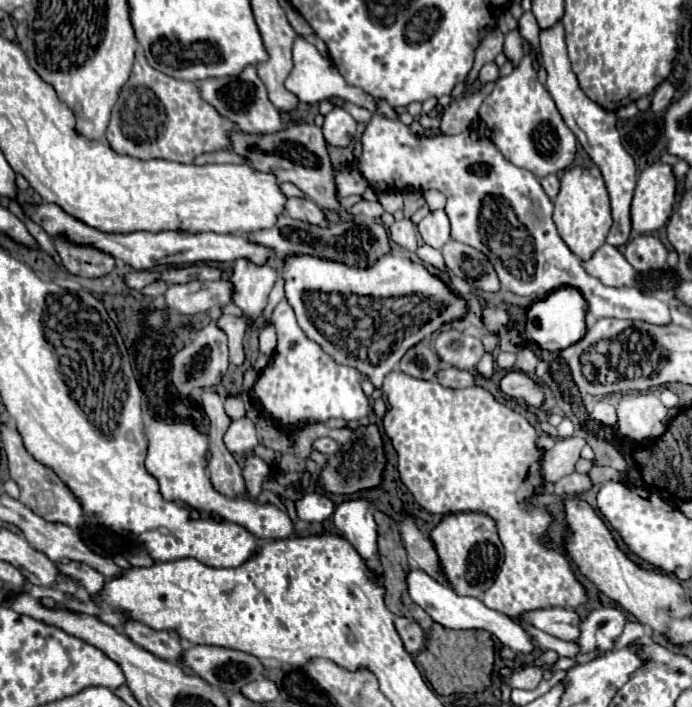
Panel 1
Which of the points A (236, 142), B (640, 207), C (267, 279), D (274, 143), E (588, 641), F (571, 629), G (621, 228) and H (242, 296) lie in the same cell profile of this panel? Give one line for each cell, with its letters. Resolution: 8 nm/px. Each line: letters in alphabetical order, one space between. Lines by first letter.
A D
B
C H
E
F
G

